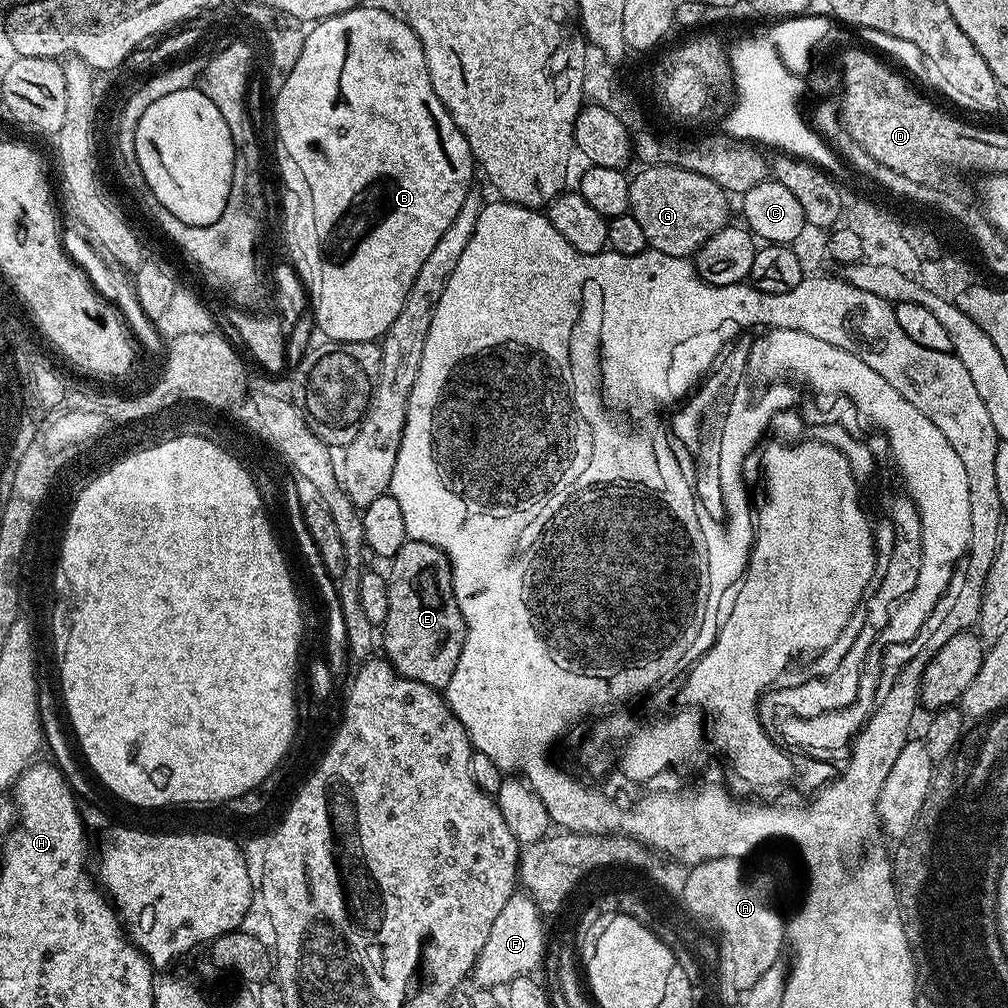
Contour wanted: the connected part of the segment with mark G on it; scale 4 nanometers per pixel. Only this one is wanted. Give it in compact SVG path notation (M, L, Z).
M654 164L641 167L639 170L641 172L636 177L634 175L631 177L628 186L630 190L628 206L632 216L638 218L642 231L646 233L649 248L658 250L662 254L688 258L729 223L729 193L718 187L703 171L691 172L685 168L677 168L675 164Z

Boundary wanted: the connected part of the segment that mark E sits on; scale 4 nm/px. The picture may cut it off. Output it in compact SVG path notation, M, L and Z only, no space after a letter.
M408 540L389 564L390 611L382 625L383 655L398 674L437 690L447 689L466 638L466 622L454 598L448 555L430 542Z

